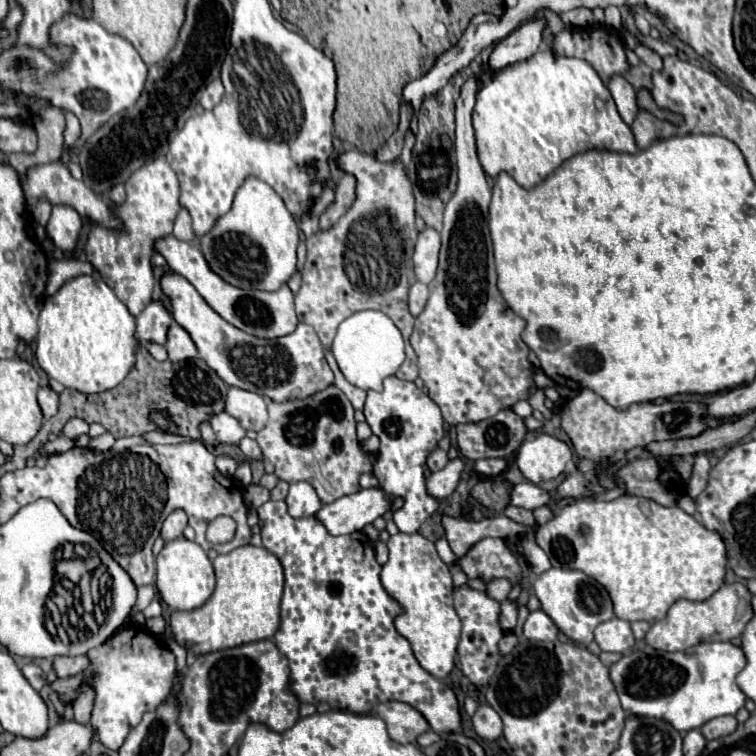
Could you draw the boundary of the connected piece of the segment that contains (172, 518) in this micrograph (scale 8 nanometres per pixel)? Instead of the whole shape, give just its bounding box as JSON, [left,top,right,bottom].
[162,511,188,541]

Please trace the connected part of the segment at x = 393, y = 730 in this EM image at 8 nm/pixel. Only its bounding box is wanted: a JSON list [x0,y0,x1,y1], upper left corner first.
[376,701,430,745]

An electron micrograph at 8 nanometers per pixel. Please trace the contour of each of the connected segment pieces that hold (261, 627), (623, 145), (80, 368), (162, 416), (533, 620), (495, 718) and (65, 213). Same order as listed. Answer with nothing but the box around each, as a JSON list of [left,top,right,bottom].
[[170,545,284,655],[472,49,638,189],[36,275,134,393],[150,409,172,433],[524,611,560,641],[472,705,502,741],[46,205,82,251]]

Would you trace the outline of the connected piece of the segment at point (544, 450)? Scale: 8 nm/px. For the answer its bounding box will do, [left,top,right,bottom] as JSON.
[516,433,572,483]

